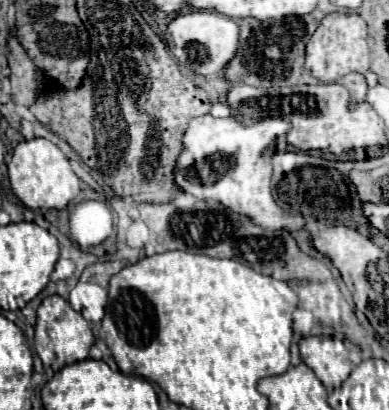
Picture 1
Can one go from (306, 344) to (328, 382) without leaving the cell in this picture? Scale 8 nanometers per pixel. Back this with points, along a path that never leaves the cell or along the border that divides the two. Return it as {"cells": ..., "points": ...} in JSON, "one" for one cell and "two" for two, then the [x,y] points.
{"cells":"one","points":[[317,361]]}

